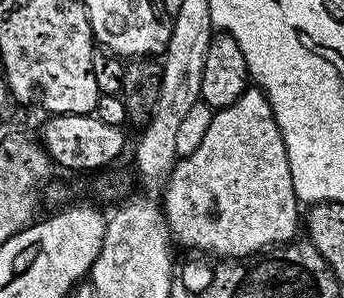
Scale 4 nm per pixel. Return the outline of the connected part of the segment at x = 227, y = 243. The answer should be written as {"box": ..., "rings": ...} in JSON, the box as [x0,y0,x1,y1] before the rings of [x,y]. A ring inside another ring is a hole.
{"box":[164,89,299,261],"rings":[[[246,89],[239,101],[235,101],[235,105],[227,105],[214,114],[199,149],[178,158],[173,164],[173,170],[169,172],[164,184],[164,191],[165,226],[169,228],[174,244],[182,243],[197,251],[210,251],[213,255],[222,255],[222,260],[232,261],[264,252],[274,245],[292,243],[298,238],[299,200],[291,181],[287,149],[273,116],[269,98],[260,89]]]}

